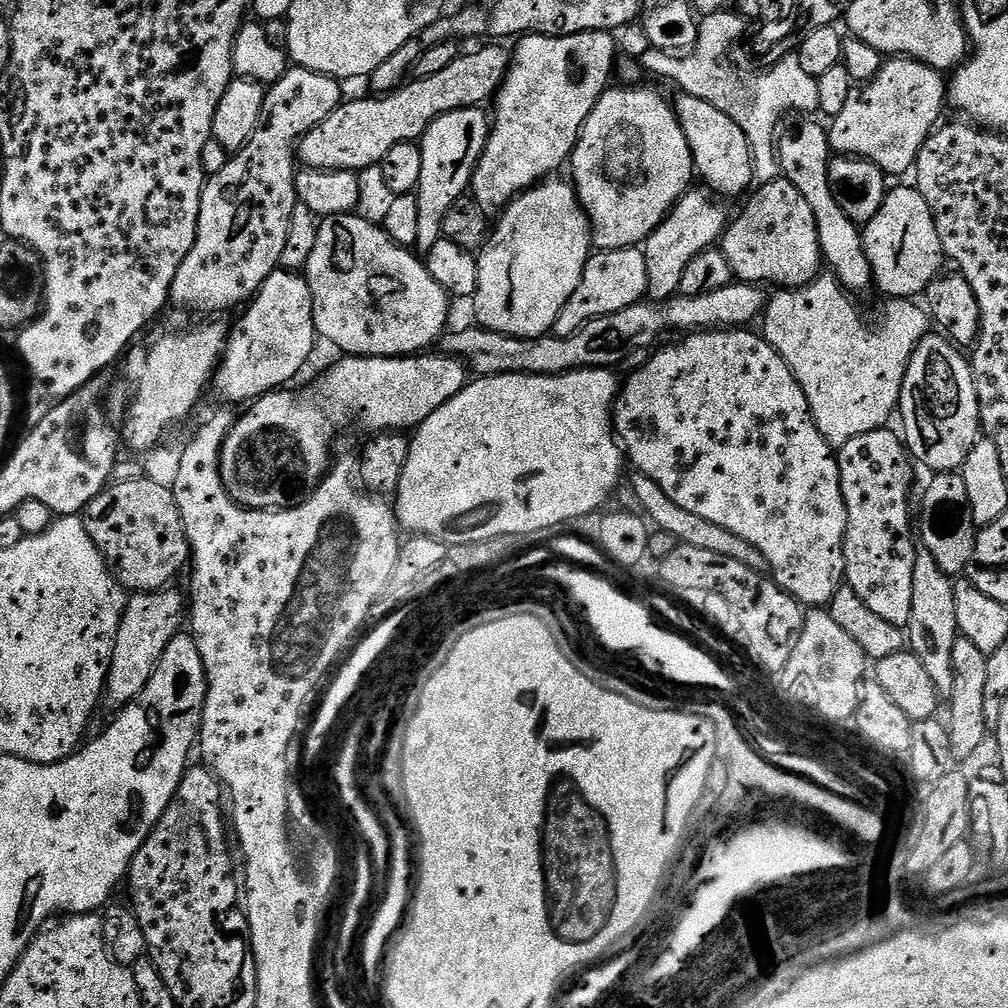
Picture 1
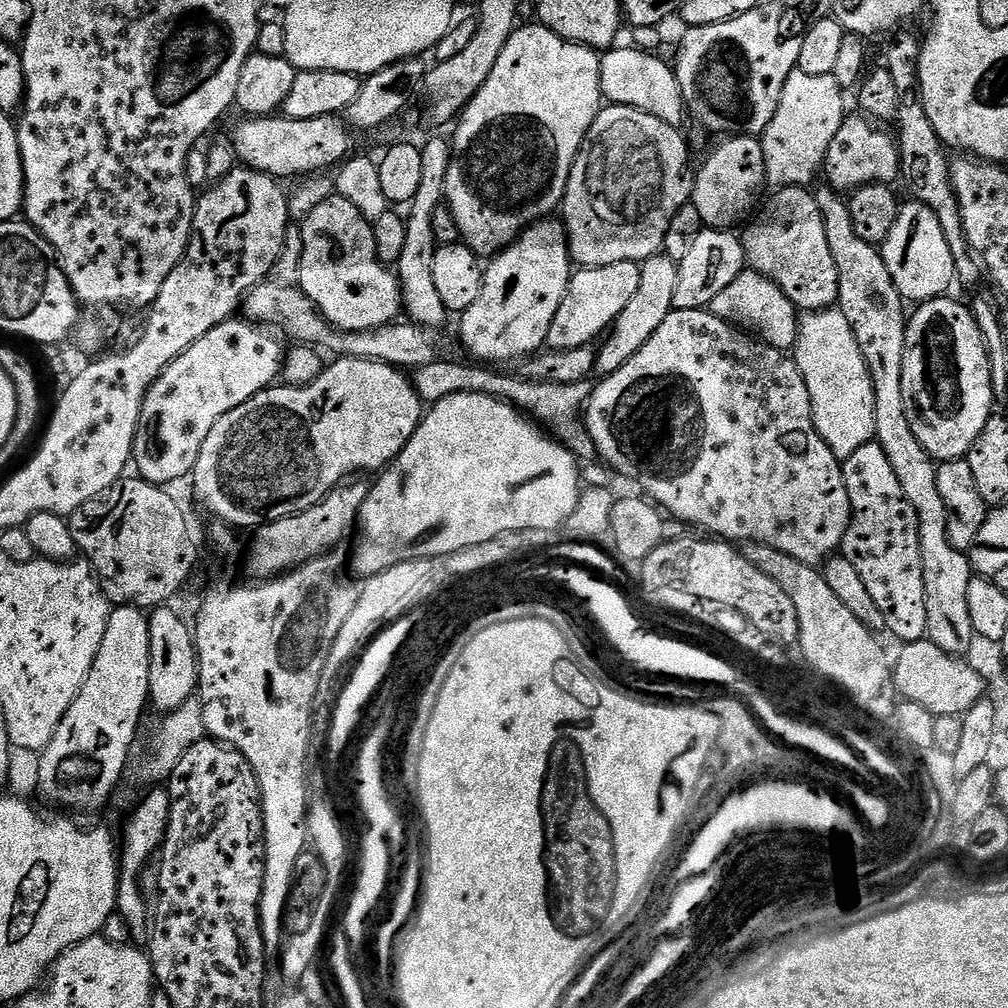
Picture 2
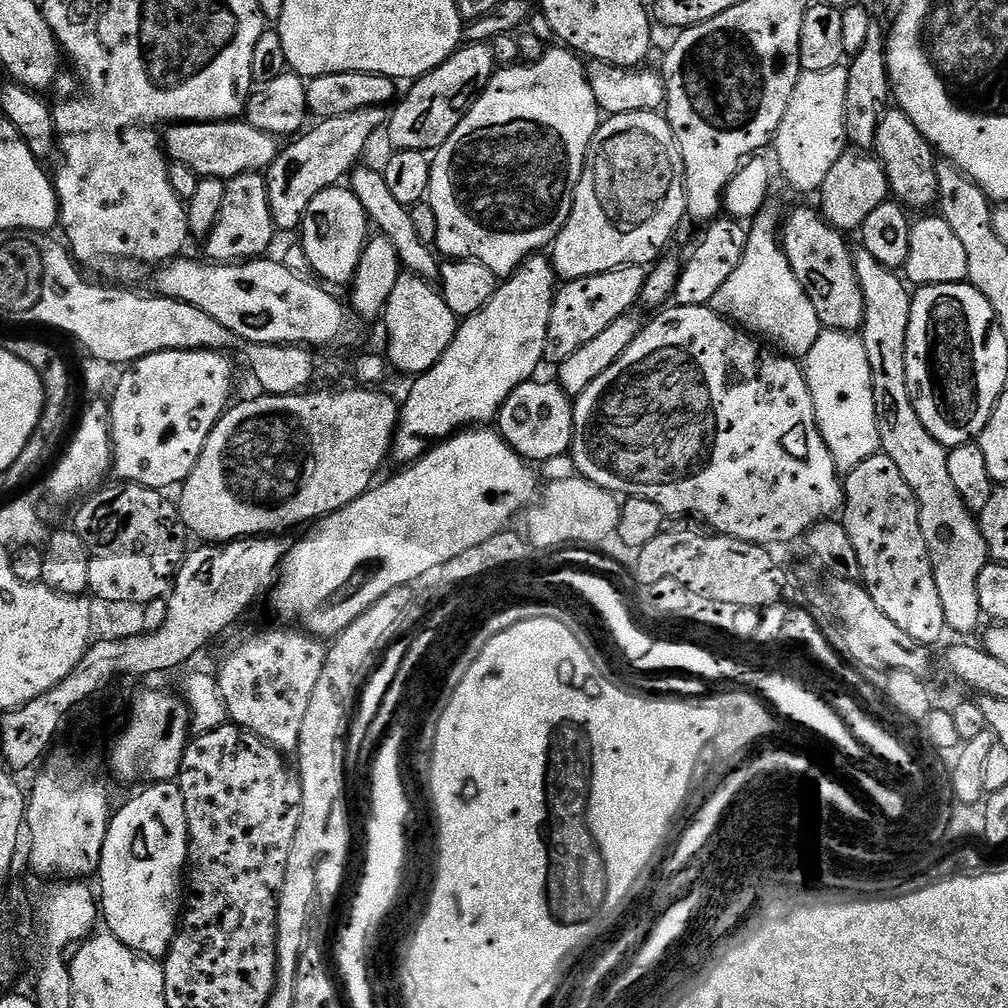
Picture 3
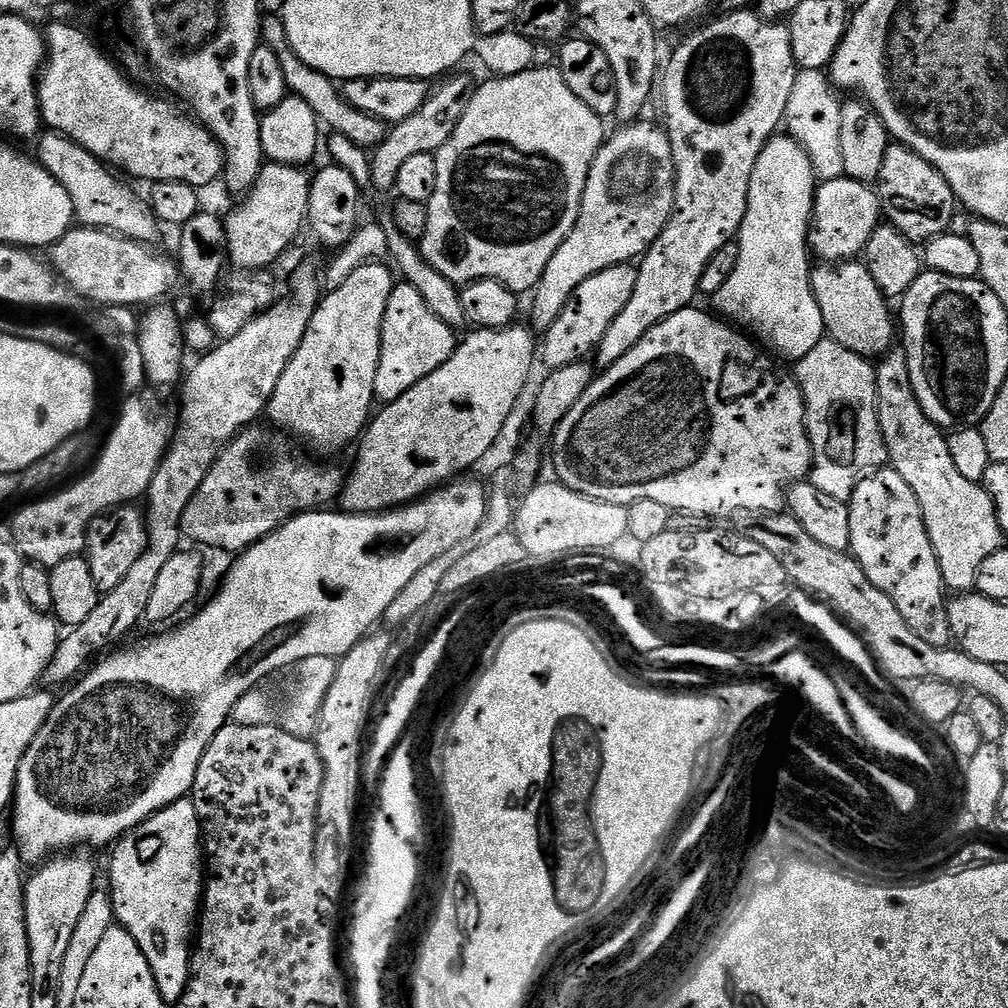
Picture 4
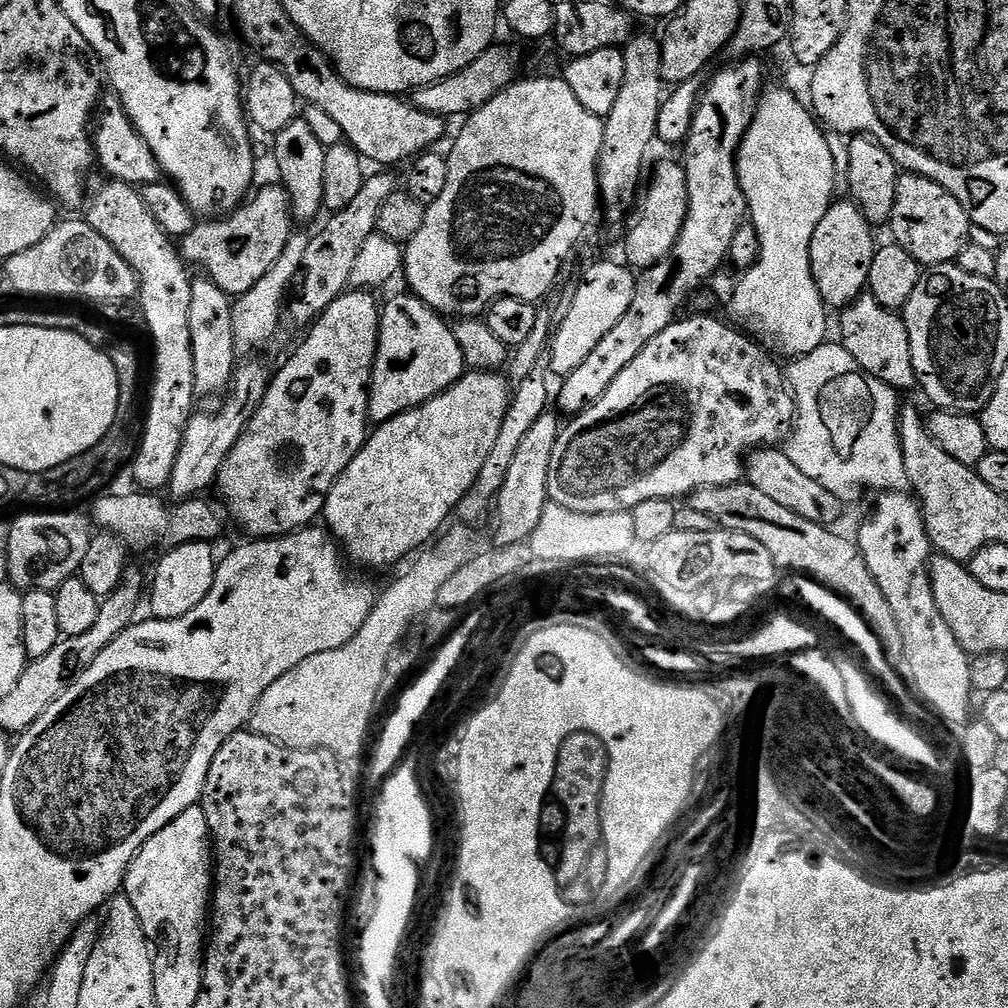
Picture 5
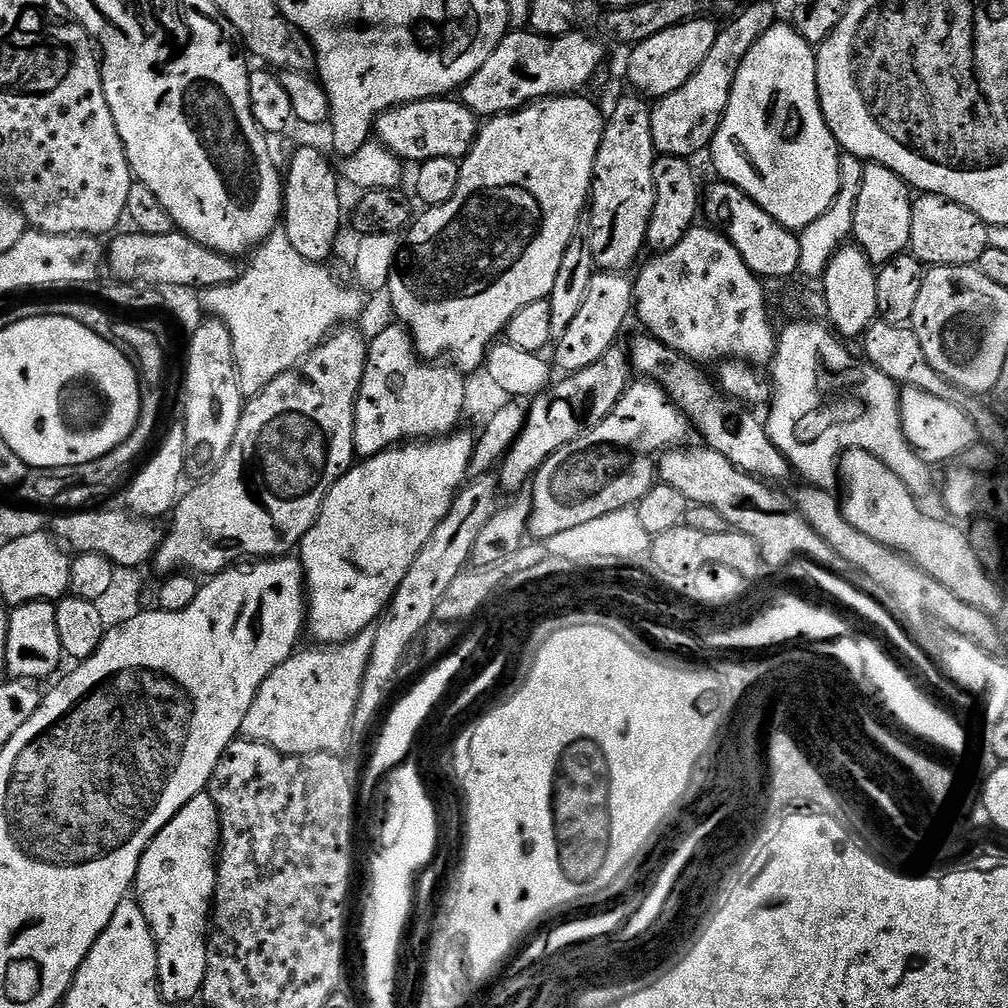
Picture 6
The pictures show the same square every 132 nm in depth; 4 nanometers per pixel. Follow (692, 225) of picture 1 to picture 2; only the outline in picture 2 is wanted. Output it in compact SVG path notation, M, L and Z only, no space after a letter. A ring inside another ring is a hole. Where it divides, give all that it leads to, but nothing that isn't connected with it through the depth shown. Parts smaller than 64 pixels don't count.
M667 254L651 256L649 260L640 264L640 281L638 282L638 291L630 298L630 303L622 314L613 322L612 327L606 333L604 345L599 345L596 354L596 371L597 377L603 378L622 370L646 342L666 322L666 318L674 310L674 286L678 283L678 270L676 269L677 261L671 260Z

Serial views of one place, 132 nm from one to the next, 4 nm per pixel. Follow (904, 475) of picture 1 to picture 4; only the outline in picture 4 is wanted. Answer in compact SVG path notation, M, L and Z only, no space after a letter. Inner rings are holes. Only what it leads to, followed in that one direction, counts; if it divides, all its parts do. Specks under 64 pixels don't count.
M885 466L857 480L852 497L846 503L850 514L850 552L862 566L866 578L870 578L870 582L874 582L878 590L882 590L892 599L894 606L898 606L898 614L906 618L906 626L910 626L910 630L914 630L918 638L926 638L926 642L939 648L949 647L954 640L948 617L949 597L942 578L942 566L938 566L938 554L934 554L934 546L922 518L918 494L910 490L906 478L902 478L898 470Z

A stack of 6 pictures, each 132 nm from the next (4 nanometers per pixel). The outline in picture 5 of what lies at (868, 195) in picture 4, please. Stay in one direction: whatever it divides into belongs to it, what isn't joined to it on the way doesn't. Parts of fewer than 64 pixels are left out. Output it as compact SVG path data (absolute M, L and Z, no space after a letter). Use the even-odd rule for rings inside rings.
M844 199L841 204L840 201L833 202L828 207L810 242L812 277L818 286L818 294L829 309L835 310L843 310L859 296L865 295L870 278L870 262L874 262L878 247L878 240L872 237L873 225L862 215L859 204Z

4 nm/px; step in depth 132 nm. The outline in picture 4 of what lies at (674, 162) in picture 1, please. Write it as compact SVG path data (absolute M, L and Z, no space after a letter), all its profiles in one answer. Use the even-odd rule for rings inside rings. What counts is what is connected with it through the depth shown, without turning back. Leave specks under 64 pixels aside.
M632 122L621 132L616 132L605 139L598 150L594 162L590 166L590 174L586 178L586 190L582 194L582 206L578 214L578 222L574 230L558 246L554 258L550 258L546 270L542 270L542 278L538 278L535 288L530 293L532 299L532 321L530 327L533 333L543 334L558 322L558 314L570 302L574 290L586 282L594 274L619 264L626 264L643 257L648 247L662 234L666 222L672 217L676 205L676 167L674 154L668 141L667 131L663 127L655 128L645 122Z

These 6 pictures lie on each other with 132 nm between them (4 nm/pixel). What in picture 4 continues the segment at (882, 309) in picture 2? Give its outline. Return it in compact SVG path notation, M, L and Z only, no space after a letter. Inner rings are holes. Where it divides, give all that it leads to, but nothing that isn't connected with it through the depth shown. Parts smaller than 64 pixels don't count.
M893 347L885 356L879 357L875 369L878 422L888 451L890 466L898 470L898 474L906 478L910 490L918 494L918 502L922 506L922 518L926 522L926 530L930 534L934 554L938 554L938 566L942 566L945 589L952 594L971 592L976 586L978 566L982 566L982 562L986 562L990 554L994 554L1006 544L1006 533L998 522L996 503L992 501L992 496L983 483L975 484L970 482L970 478L962 478L962 474L958 474L958 466L954 466L954 458L950 458L948 436L924 413L914 394L914 386L910 382L908 356L903 347Z

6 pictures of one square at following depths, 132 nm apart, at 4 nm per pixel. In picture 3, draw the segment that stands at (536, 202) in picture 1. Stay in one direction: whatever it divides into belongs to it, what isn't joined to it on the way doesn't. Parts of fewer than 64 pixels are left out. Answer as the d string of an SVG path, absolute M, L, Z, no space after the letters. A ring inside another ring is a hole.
M544 254L529 256L528 259L520 265L517 271L513 272L511 276L507 277L507 279L497 287L496 293L490 298L490 302L486 302L486 306L482 306L482 310L478 310L478 314L467 317L467 319L457 327L456 337L450 342L450 346L444 351L442 358L429 372L421 372L416 379L413 379L413 389L410 390L409 396L402 401L402 407L398 412L398 427L394 437L394 456L397 456L400 460L404 460L400 462L419 460L420 457L428 451L433 442L443 441L445 438L453 435L457 430L464 430L469 426L484 426L487 425L484 424L487 420L490 420L490 422L495 421L497 419L497 412L503 406L503 403L506 402L511 392L515 390L516 387L522 386L523 383L531 381L533 377L537 375L535 372L539 370L540 364L543 365L545 363L546 330L550 326L552 298L557 288L558 277L555 270L552 269L551 259Z

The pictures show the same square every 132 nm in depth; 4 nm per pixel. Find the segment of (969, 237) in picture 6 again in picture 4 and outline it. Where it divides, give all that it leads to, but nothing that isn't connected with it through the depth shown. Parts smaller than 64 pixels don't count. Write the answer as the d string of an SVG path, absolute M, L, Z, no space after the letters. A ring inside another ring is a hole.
M889 143L876 189L885 219L915 244L927 243L953 225L951 222L958 209L958 201L949 183L936 167L930 166L920 155L902 144Z

